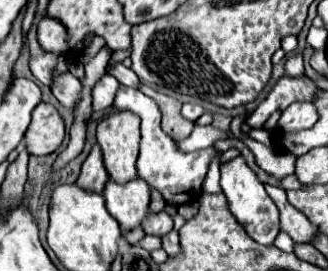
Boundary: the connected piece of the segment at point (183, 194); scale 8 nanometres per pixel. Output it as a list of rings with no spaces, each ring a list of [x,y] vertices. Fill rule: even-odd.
[[[121,86],[117,90],[113,106],[119,110],[131,110],[141,118],[141,148],[139,148],[139,158],[137,158],[139,178],[145,178],[145,182],[151,188],[159,190],[167,206],[177,208],[185,202],[197,200],[201,196],[201,184],[205,180],[209,164],[215,158],[215,150],[205,148],[205,150],[195,150],[195,152],[183,154],[177,148],[177,142],[161,130],[161,112],[159,112],[157,102],[153,98],[141,94],[137,88]]]

